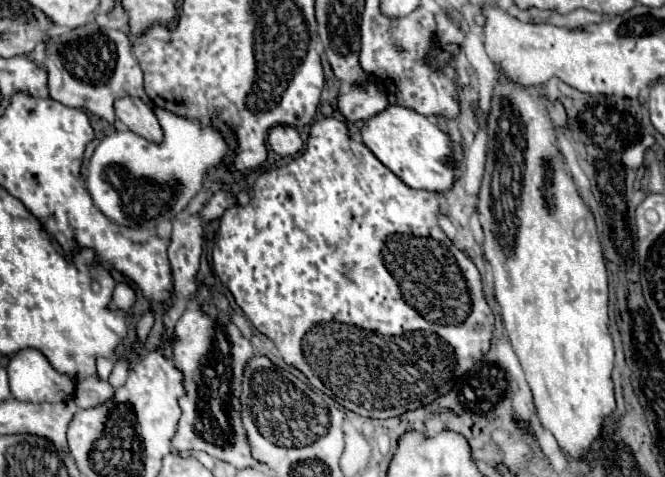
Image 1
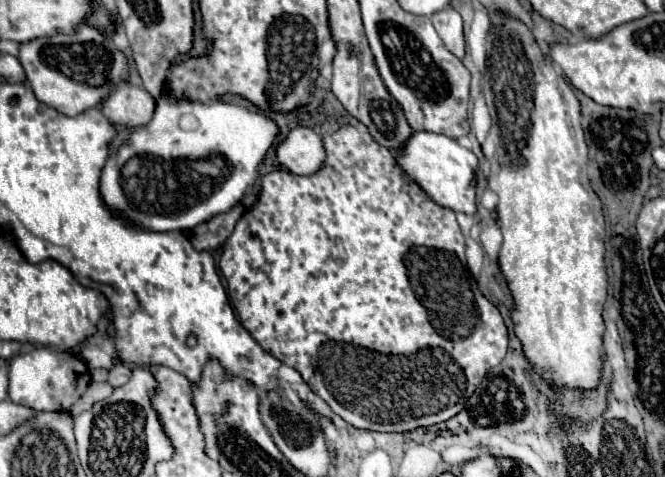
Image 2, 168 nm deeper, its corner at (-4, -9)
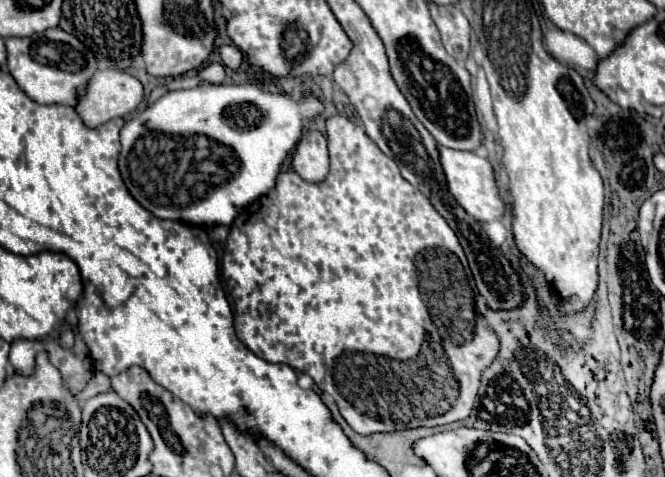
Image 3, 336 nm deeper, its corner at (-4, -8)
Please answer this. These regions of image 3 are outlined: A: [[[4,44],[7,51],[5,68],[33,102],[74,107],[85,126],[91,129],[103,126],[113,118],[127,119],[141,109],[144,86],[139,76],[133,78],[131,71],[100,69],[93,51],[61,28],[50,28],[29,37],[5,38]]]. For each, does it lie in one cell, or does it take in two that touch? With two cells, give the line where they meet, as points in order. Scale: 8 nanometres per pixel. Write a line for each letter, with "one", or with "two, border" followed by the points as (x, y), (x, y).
A: two, border (99, 68), (86, 81), (86, 86), (76, 98), (74, 107)

